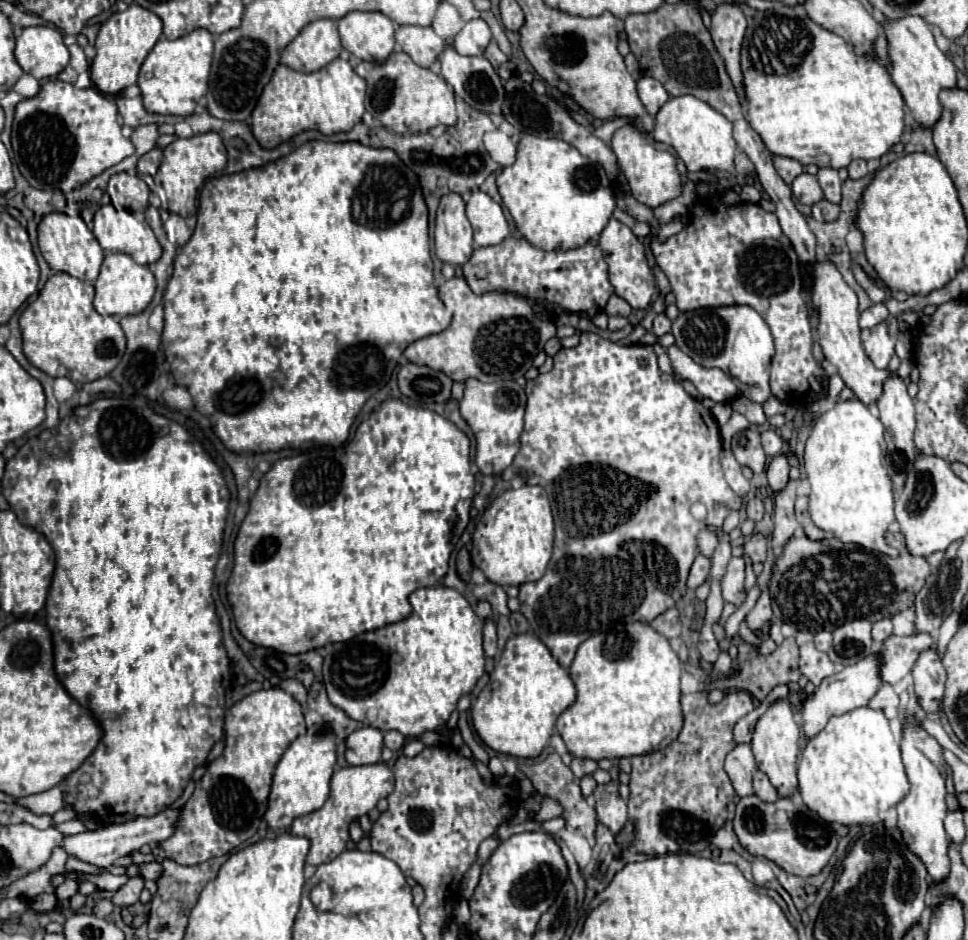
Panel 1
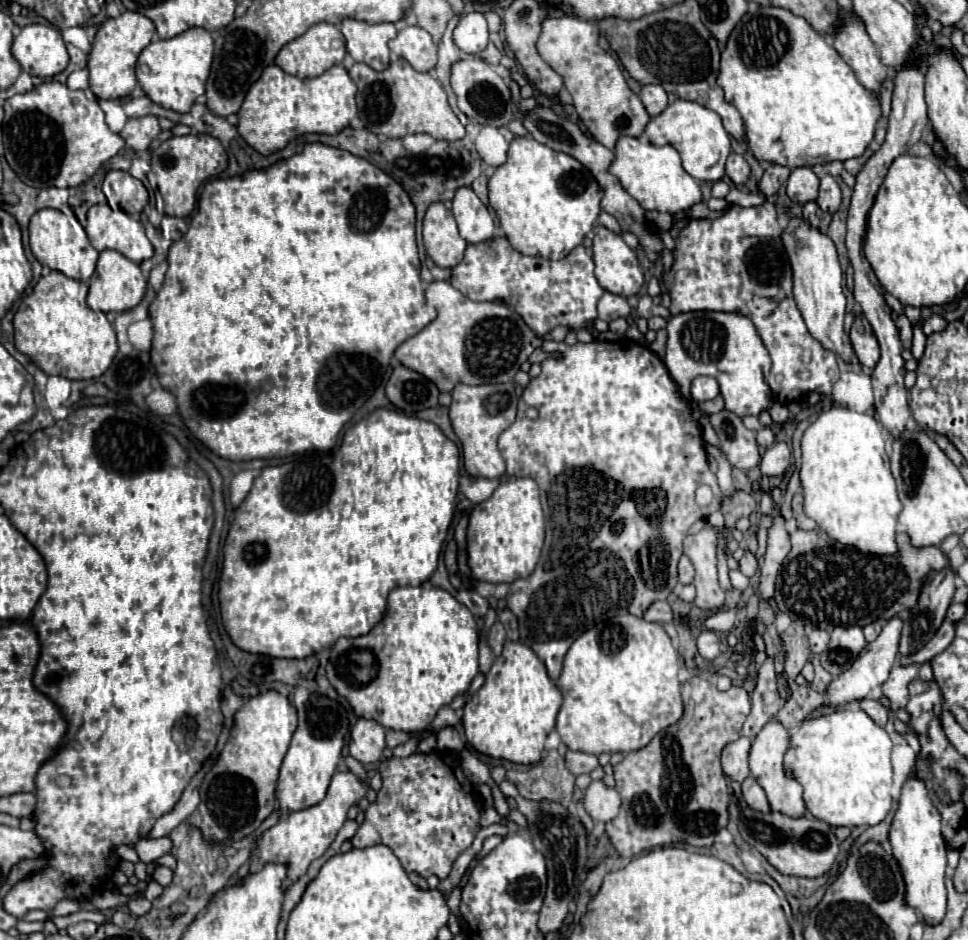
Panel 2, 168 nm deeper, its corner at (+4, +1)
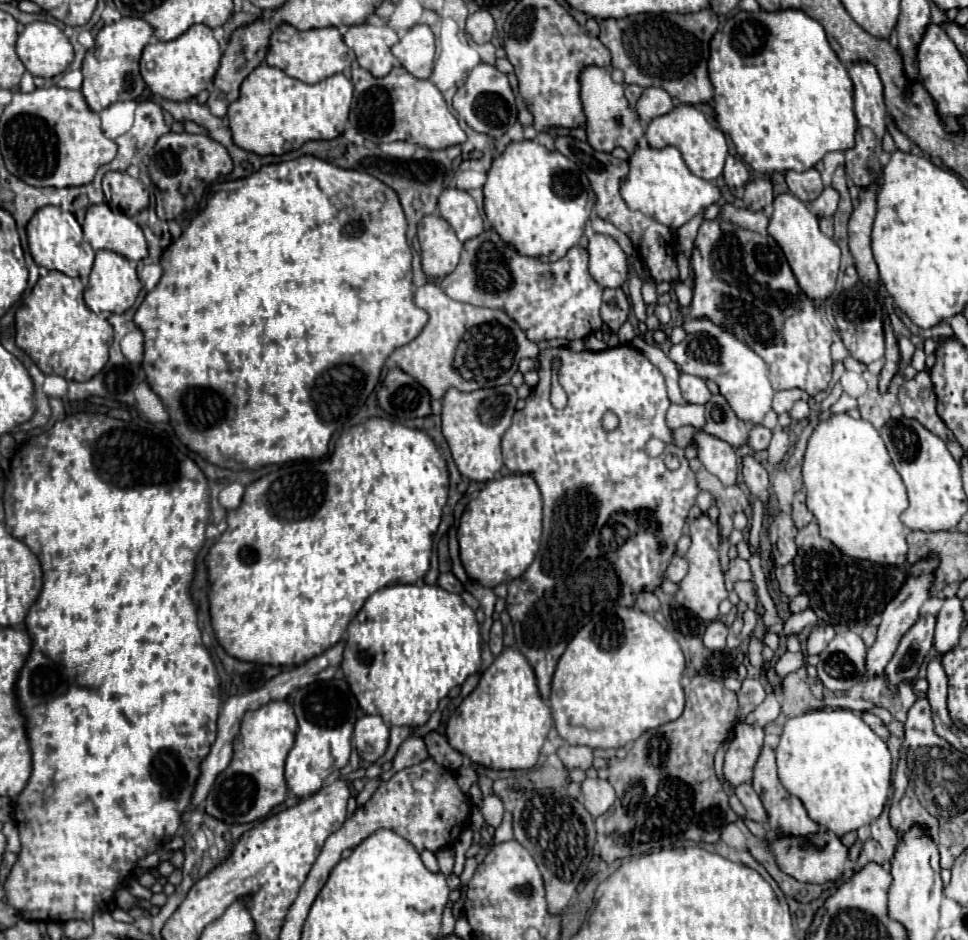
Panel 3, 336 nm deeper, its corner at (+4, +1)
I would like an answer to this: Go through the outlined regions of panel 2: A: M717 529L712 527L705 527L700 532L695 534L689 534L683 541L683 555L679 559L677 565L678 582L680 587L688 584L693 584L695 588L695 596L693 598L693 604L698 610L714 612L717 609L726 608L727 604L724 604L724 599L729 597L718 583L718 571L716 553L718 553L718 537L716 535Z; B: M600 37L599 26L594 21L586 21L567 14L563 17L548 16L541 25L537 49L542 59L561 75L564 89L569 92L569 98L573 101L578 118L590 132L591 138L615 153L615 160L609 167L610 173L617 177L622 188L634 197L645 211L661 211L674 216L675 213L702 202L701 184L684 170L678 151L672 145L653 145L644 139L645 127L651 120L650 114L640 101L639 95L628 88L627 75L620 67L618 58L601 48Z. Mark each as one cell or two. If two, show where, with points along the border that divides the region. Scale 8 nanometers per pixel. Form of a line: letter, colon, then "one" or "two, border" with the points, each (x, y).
A: two, border (683, 555), (689, 559), (693, 567), (693, 583)
B: two, border (643, 137), (621, 135), (617, 139), (613, 150)

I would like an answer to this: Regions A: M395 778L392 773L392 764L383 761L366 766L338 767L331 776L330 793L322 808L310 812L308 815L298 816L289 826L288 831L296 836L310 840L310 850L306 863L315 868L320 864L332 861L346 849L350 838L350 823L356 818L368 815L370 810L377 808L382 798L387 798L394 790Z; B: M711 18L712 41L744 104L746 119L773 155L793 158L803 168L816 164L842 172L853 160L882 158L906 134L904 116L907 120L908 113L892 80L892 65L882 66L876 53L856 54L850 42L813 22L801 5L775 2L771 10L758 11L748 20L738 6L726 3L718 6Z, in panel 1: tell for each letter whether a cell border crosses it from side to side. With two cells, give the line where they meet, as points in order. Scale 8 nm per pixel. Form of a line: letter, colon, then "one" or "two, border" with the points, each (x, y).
A: one
B: two, border (748, 20), (740, 50), (742, 88), (745, 96), (744, 104)

